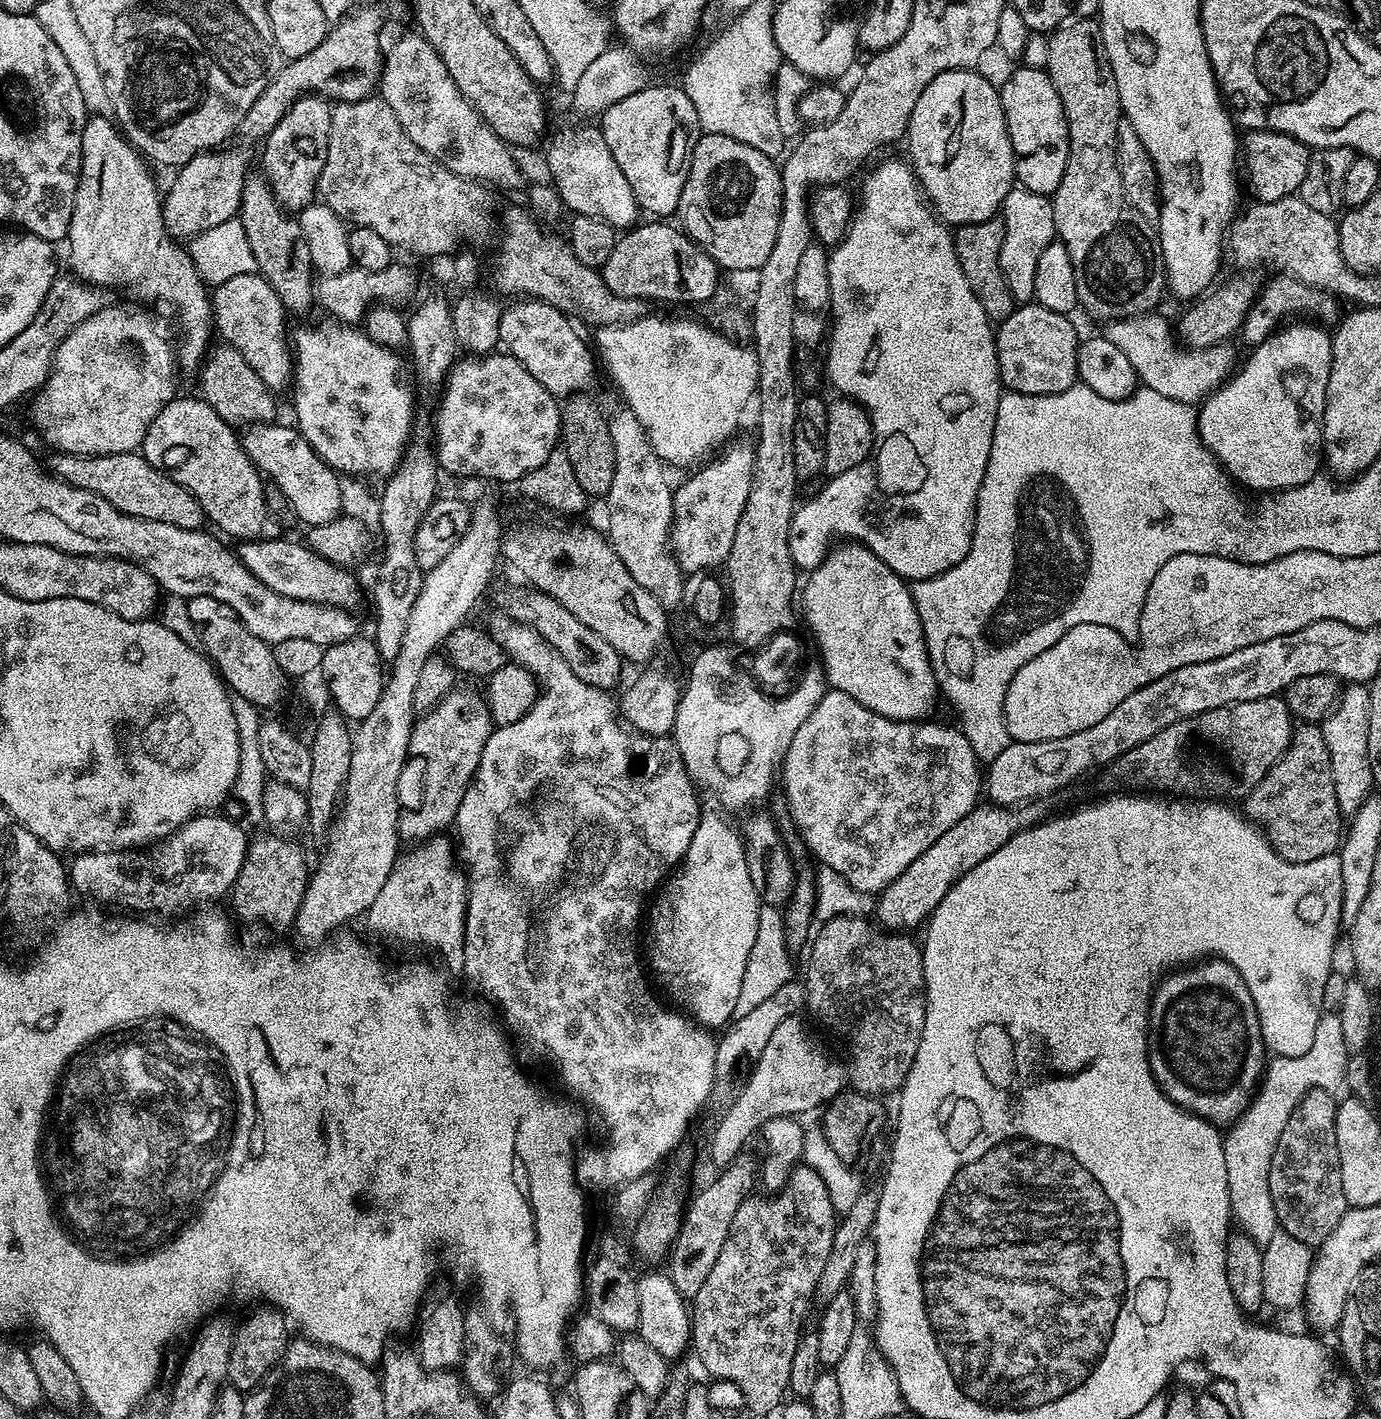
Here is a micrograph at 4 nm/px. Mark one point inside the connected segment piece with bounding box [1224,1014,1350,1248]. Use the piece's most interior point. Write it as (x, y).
(1249, 1146)

